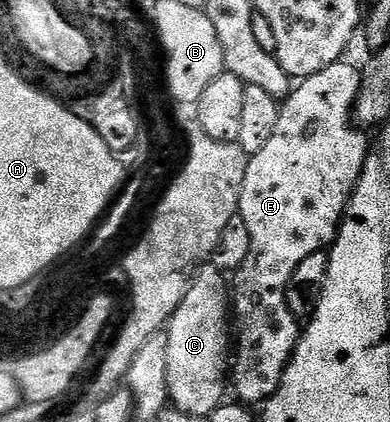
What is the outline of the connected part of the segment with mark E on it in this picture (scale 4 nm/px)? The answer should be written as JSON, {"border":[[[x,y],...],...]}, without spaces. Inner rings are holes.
{"border":[[[343,59],[332,63],[332,67],[324,67],[324,71],[316,71],[316,75],[303,77],[291,88],[289,97],[285,98],[280,105],[280,120],[276,122],[276,131],[268,139],[268,144],[261,151],[249,154],[244,171],[244,183],[240,191],[240,203],[238,204],[237,216],[244,219],[248,226],[248,239],[250,240],[250,250],[248,259],[239,269],[232,273],[232,317],[236,322],[236,340],[232,345],[232,393],[235,393],[237,400],[242,403],[259,401],[265,403],[270,396],[278,389],[280,379],[284,375],[286,365],[292,359],[294,349],[298,345],[300,336],[300,321],[294,318],[294,313],[290,310],[291,298],[288,296],[288,286],[296,267],[300,267],[301,261],[308,259],[316,251],[326,249],[334,244],[334,239],[338,235],[338,229],[342,225],[342,218],[346,215],[346,205],[350,201],[350,196],[354,194],[354,187],[358,183],[358,176],[362,173],[362,168],[366,162],[366,154],[370,152],[371,142],[366,142],[366,137],[361,128],[356,124],[354,116],[354,104],[360,91],[362,74],[359,66],[349,65],[349,60]]]}

